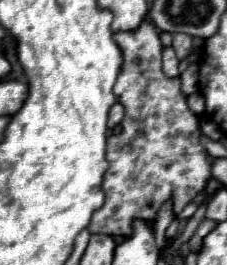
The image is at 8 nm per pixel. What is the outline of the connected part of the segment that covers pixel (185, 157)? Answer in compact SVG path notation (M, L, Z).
M145 20L135 30L115 32L113 38L123 54L123 66L115 82L115 96L117 102L123 104L125 116L121 120L121 134L109 136L107 140L109 170L103 180L105 204L93 214L87 228L91 234L111 234L125 238L133 232L135 220L143 220L149 228L153 228L159 210L167 200L173 202L173 214L179 214L197 194L201 194L211 178L211 158L201 144L199 118L187 106L187 96L181 92L181 80L169 78L161 70L163 46L159 40L159 30L149 20Z

